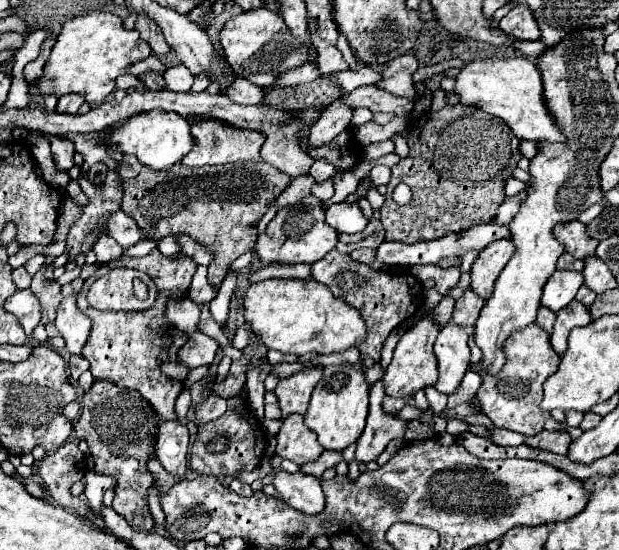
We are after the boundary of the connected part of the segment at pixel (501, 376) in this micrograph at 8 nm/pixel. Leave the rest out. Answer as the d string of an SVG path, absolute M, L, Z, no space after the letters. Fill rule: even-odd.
M535 323L511 333L509 339L503 343L503 353L507 361L497 375L481 371L479 363L473 363L469 367L471 371L477 371L483 379L475 395L481 403L481 413L487 415L495 427L513 429L527 437L537 435L545 423L545 411L539 409L539 403L543 399L543 383L549 375L557 371L561 357L553 355L555 351L549 345L549 335Z

